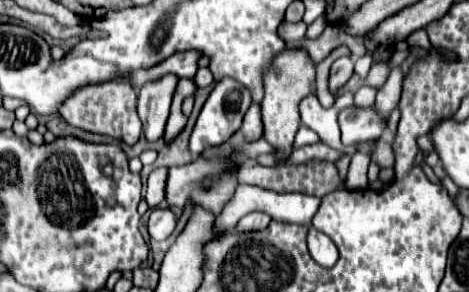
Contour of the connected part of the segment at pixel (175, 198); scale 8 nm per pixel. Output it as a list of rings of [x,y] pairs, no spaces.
[[[197,159],[193,163],[181,165],[181,167],[171,167],[169,169],[169,179],[167,179],[167,203],[169,205],[177,205],[177,207],[185,207],[185,205],[203,205],[205,209],[213,211],[215,215],[221,213],[223,205],[229,201],[229,197],[233,195],[237,181],[235,175],[231,173],[233,163],[229,159],[213,159],[213,161],[205,161],[205,159]]]

